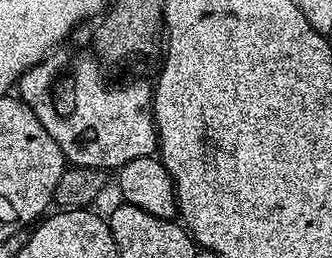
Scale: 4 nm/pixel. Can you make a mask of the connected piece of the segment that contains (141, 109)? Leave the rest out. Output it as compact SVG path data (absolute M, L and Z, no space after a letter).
M53 51L43 57L34 67L30 67L20 77L18 96L26 102L30 111L38 115L38 123L50 131L50 139L58 143L65 162L69 166L81 165L87 169L119 171L130 159L151 157L157 152L156 120L152 110L153 86L144 79L128 79L125 85L107 85L101 62L95 56L87 57L84 51L60 53Z

